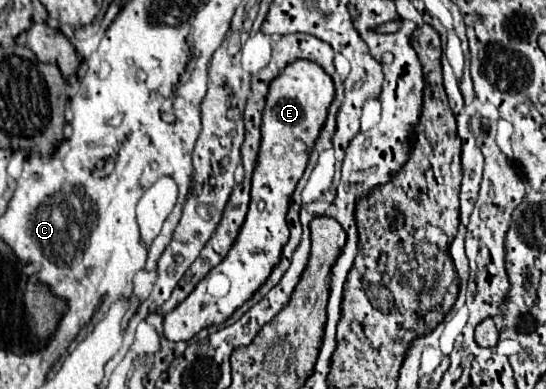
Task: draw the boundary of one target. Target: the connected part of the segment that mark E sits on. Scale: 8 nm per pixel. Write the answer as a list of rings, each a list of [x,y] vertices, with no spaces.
[[[299,59],[287,65],[269,85],[261,125],[261,149],[251,183],[251,205],[245,223],[229,255],[209,271],[193,293],[165,315],[163,335],[169,341],[191,341],[203,327],[221,325],[235,309],[249,301],[281,263],[283,247],[289,241],[287,211],[293,191],[305,173],[309,153],[327,121],[329,105],[335,99],[333,79],[313,61]]]

